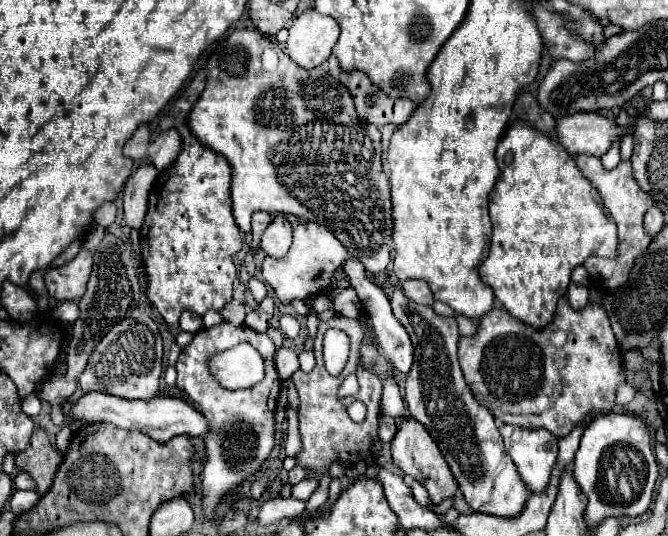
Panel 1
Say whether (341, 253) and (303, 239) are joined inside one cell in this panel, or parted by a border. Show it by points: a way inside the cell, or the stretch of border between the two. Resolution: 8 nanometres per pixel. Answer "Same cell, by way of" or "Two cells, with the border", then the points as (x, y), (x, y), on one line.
Same cell, by way of (321, 251)

